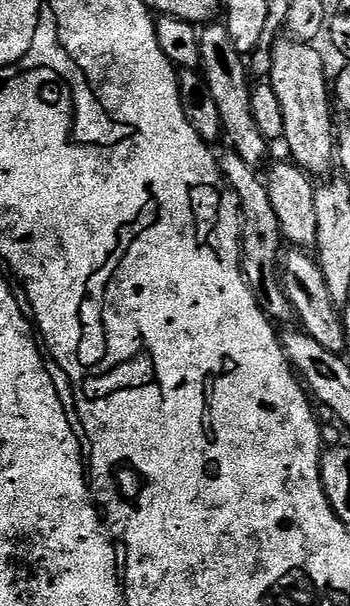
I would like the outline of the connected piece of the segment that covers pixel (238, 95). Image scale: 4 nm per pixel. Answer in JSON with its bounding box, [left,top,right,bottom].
[197,22,271,166]

